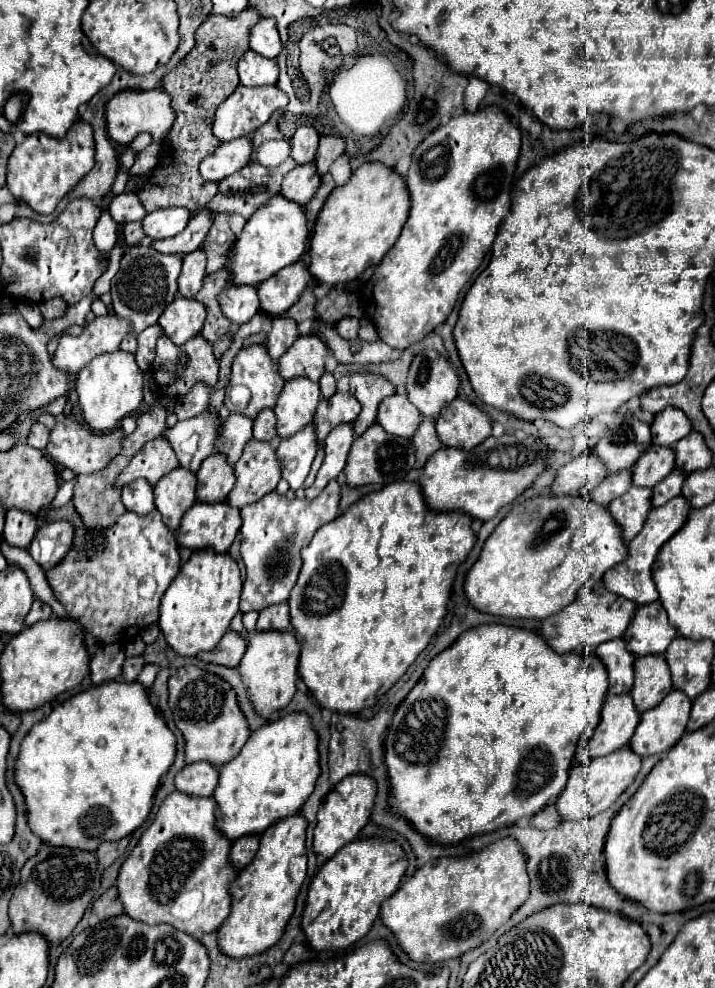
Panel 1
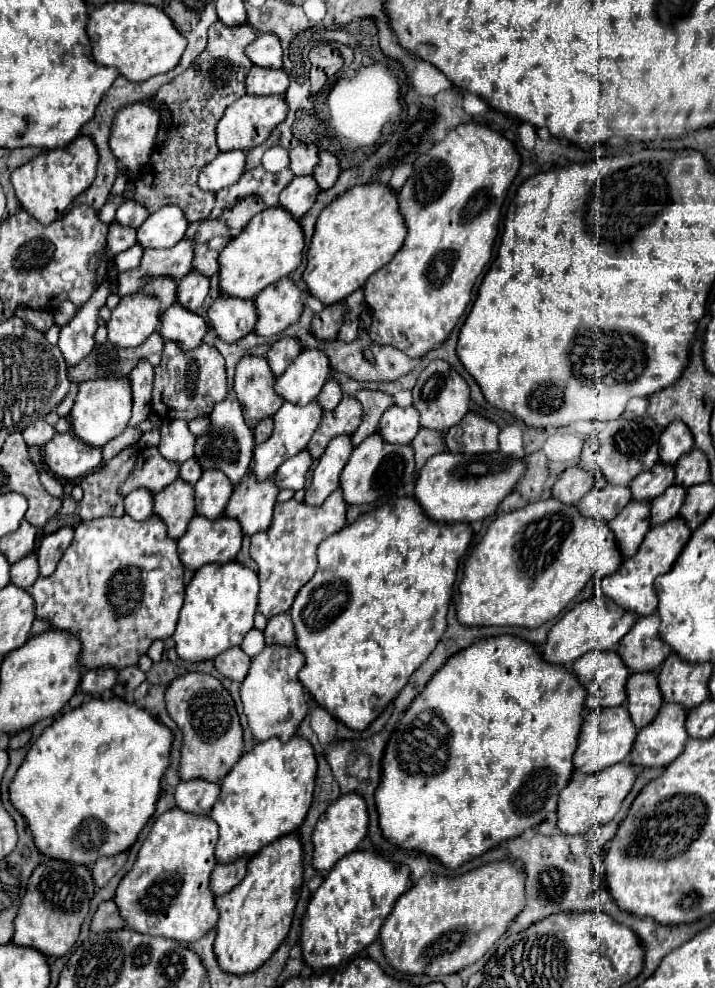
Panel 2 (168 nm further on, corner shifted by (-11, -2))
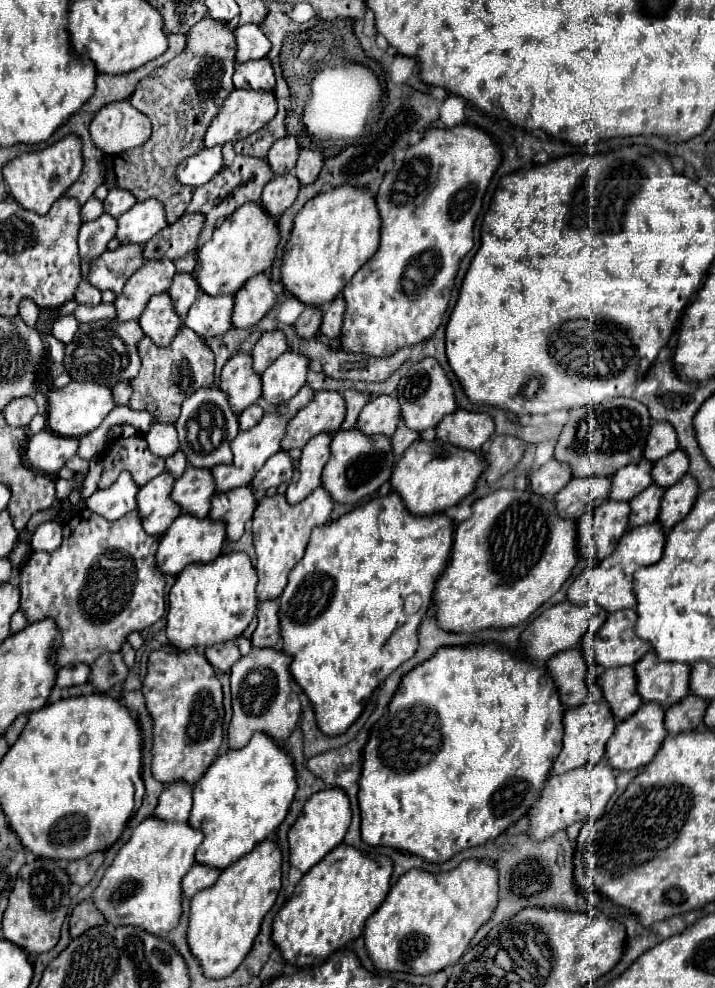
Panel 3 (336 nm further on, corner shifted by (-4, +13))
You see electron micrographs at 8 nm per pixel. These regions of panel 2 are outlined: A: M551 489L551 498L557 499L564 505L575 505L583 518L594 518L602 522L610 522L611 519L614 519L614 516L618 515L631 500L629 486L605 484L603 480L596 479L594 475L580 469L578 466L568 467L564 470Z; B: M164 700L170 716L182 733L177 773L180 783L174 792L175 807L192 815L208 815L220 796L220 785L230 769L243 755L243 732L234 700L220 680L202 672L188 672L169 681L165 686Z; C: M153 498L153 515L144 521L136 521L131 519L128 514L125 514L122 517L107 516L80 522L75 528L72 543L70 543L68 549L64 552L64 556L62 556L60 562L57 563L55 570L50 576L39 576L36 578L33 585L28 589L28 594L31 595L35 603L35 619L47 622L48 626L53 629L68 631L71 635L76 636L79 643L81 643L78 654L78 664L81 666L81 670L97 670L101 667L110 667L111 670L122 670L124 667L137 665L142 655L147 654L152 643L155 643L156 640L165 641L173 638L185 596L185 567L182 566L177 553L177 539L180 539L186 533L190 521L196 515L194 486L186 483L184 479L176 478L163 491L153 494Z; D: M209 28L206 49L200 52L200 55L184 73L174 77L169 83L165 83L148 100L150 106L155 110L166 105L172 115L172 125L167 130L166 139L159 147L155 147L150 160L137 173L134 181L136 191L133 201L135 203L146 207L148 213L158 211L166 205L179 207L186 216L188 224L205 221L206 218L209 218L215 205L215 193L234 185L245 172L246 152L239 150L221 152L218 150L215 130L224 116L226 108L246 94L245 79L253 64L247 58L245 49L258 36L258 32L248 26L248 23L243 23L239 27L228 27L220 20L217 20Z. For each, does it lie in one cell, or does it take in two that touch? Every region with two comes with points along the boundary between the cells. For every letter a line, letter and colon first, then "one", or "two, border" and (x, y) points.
A: two, border (604, 483), (593, 486), (575, 505)
B: two, border (180, 782), (202, 780), (218, 783)
C: two, border (153, 514), (166, 527), (167, 534), (176, 540)
D: two, border (220, 152), (199, 171), (196, 179), (197, 184), (205, 191), (214, 193)

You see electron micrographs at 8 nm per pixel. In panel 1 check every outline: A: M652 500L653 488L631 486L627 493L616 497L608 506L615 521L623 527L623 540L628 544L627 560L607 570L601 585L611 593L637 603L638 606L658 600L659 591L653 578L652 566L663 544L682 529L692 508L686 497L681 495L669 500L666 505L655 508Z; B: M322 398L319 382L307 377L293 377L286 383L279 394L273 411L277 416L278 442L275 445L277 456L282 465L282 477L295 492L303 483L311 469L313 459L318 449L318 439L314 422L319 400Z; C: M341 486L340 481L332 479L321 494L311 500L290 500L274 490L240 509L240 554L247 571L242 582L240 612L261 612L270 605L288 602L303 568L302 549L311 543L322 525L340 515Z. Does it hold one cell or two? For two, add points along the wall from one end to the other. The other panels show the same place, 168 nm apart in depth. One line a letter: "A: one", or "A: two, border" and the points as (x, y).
A: two, border (652, 507), (644, 521), (644, 525), (628, 544)
B: two, border (313, 422), (311, 421), (292, 434), (279, 439)
C: one

